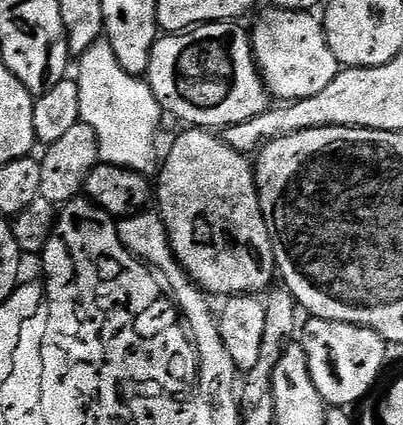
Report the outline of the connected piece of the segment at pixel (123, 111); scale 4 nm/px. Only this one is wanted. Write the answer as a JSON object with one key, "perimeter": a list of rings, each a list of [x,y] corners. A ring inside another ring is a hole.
{"perimeter":[[[104,39],[80,54],[79,61],[82,62],[78,65],[76,80],[80,87],[81,124],[96,131],[101,160],[108,165],[119,165],[122,169],[153,174],[160,165],[160,153],[158,157],[154,136],[164,118],[164,110],[149,84],[143,78],[128,75],[128,71],[120,67],[116,51],[112,51]]]}

